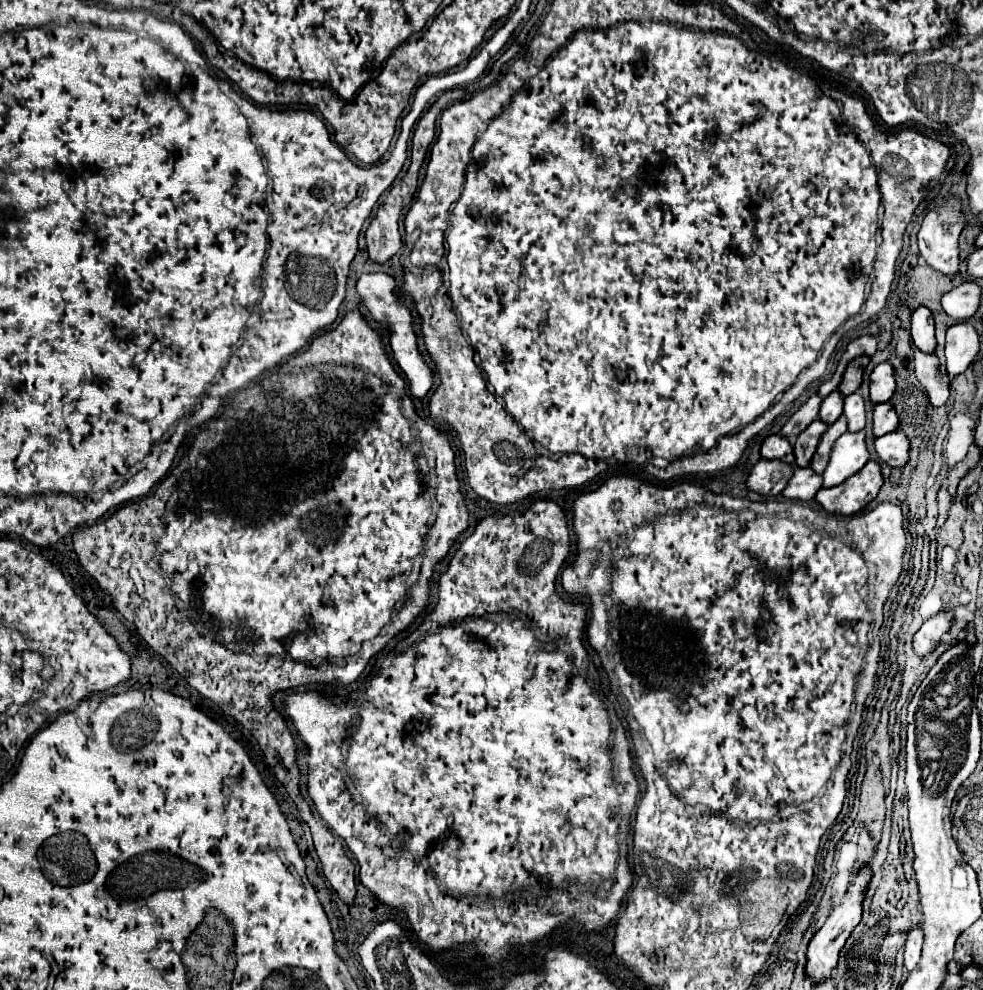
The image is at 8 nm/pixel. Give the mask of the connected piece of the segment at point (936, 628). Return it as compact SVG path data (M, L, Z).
M941 610L941 612L935 614L933 618L929 618L929 620L917 630L917 634L913 636L913 650L915 650L915 654L921 656L921 658L929 656L929 654L937 648L941 636L949 630L951 620L953 620L951 610Z

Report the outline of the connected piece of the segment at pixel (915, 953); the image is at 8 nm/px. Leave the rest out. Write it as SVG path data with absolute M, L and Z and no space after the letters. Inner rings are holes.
M915 924L907 934L907 942L905 942L905 950L903 950L905 966L909 970L913 970L917 966L919 956L921 956L921 946L923 946L923 928L921 928L921 924Z

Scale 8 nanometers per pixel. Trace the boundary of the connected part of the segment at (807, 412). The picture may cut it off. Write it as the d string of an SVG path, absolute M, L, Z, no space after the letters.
M815 394L811 396L789 420L787 424L781 428L781 436L787 438L787 440L795 440L817 416L819 416L819 404L821 404L821 398Z

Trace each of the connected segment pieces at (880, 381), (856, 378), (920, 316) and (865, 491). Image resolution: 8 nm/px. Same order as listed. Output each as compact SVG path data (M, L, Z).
M881 362L873 368L869 390L871 390L871 402L873 404L887 402L893 396L895 376L893 376L893 366L889 362Z
M859 356L859 358L855 358L855 360L851 360L851 362L847 364L847 370L845 370L843 380L841 380L841 384L839 384L839 392L841 392L843 396L853 394L853 392L861 386L863 370L865 370L867 362L869 362L867 356Z
M919 306L911 312L911 338L919 350L923 352L935 350L935 328L933 328L933 314L929 308Z
M869 460L857 474L847 478L843 484L833 488L821 488L815 496L815 502L821 504L823 510L829 514L853 516L879 494L881 486L881 468L879 464Z

